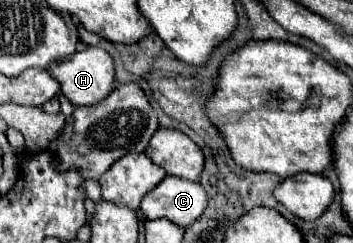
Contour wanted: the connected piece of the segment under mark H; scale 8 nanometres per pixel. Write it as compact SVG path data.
M86 47L84 51L76 51L74 55L70 55L68 59L64 61L58 61L54 65L50 65L50 75L62 85L62 93L72 101L72 105L96 105L98 101L106 99L112 89L114 89L114 61L112 57L102 49L102 47Z

